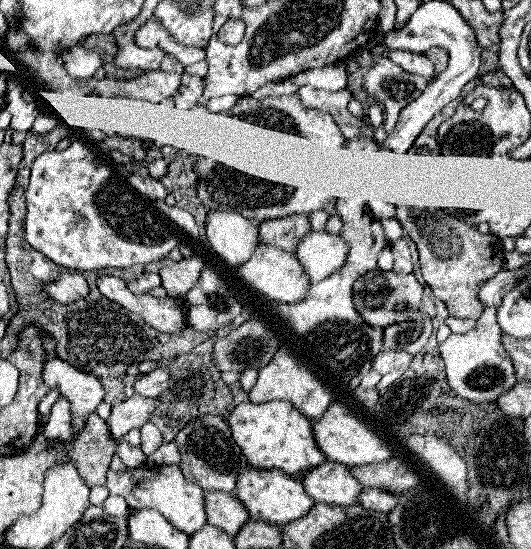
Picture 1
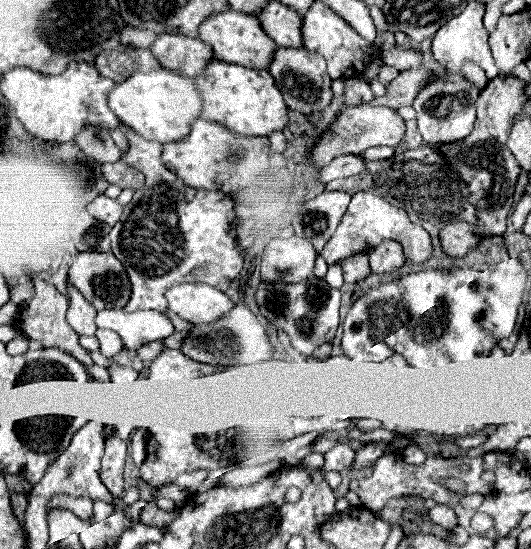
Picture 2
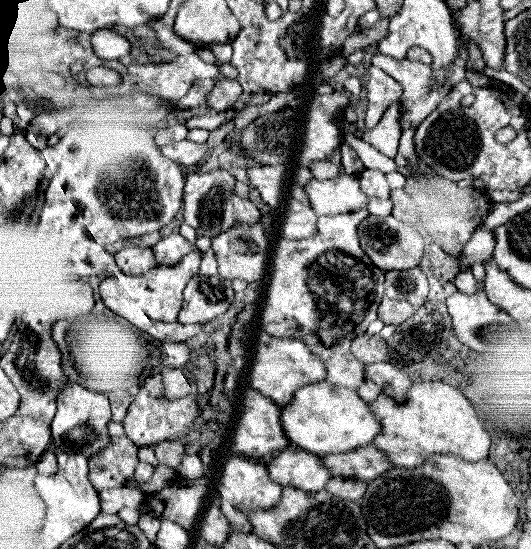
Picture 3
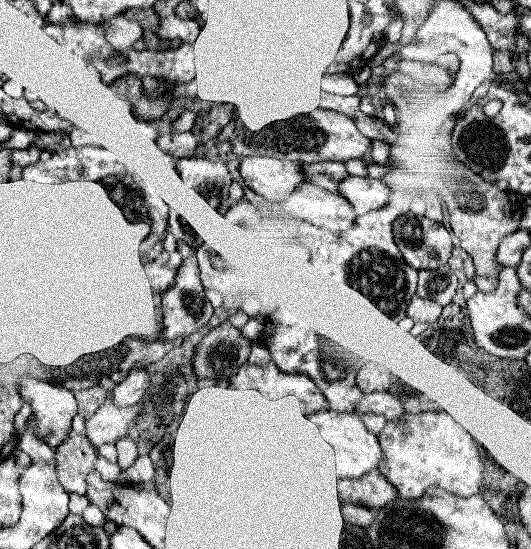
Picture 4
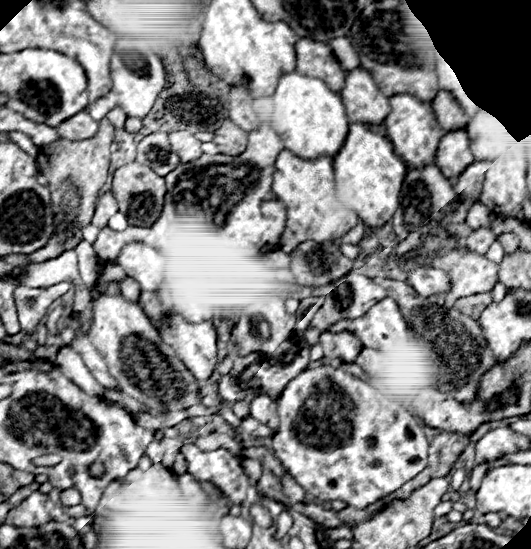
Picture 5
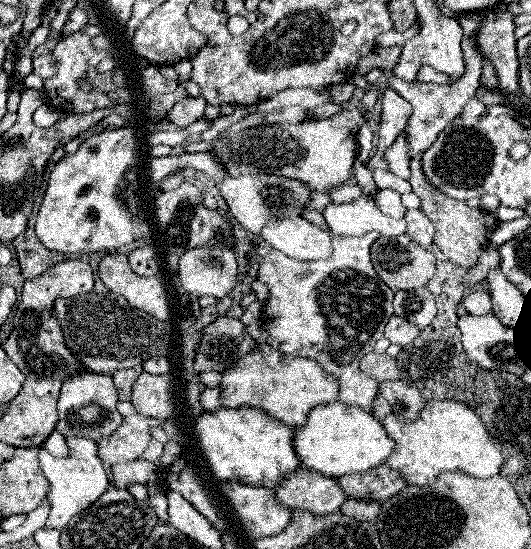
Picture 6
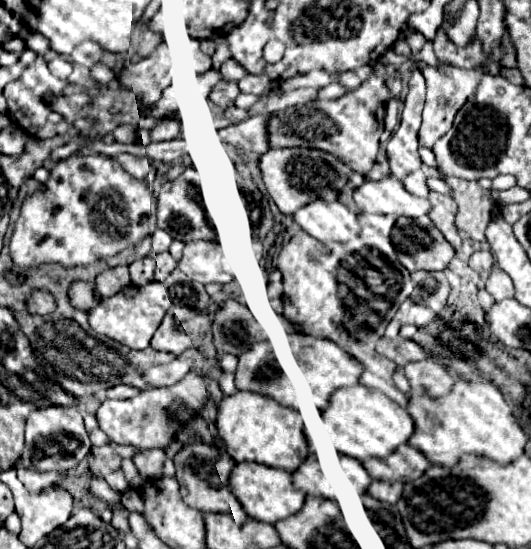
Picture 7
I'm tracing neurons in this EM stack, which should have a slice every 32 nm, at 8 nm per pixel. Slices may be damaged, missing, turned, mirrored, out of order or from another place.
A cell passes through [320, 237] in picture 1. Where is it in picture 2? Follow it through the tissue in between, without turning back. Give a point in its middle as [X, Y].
[140, 326]

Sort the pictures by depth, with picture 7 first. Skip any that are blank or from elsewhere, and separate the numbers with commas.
7, 2, 6, 3, 5, 4, 1

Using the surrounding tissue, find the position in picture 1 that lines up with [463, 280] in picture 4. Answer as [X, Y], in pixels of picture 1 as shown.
[438, 326]

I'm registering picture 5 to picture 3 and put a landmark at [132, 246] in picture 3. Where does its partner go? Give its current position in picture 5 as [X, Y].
[364, 377]

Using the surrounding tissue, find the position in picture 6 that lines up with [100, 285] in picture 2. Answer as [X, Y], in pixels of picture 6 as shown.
[403, 258]

